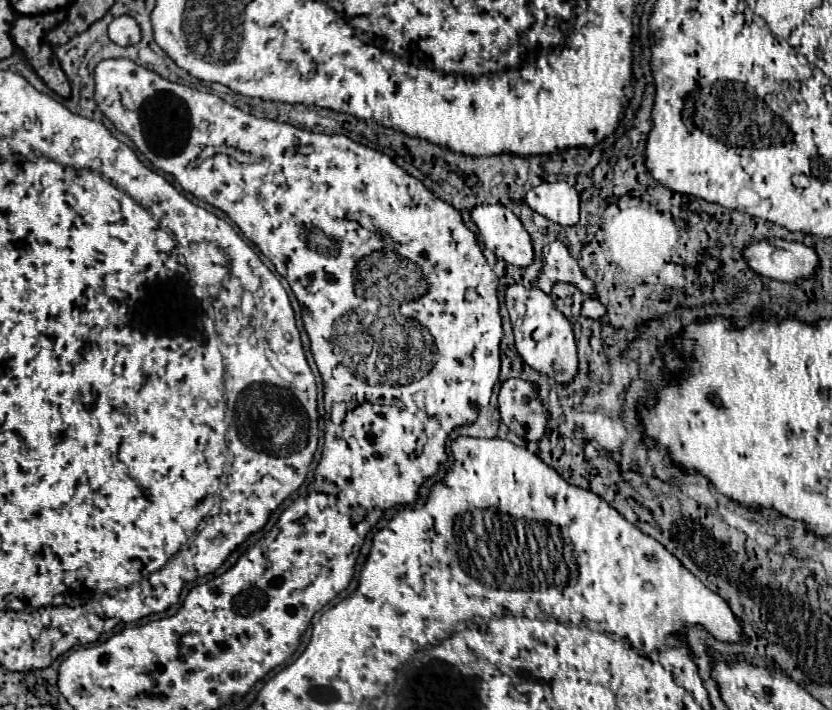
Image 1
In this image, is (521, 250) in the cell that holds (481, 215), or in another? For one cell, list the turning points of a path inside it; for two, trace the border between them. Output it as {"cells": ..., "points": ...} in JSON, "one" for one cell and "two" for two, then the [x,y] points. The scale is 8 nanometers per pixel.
{"cells":"one","points":[[502,234]]}

